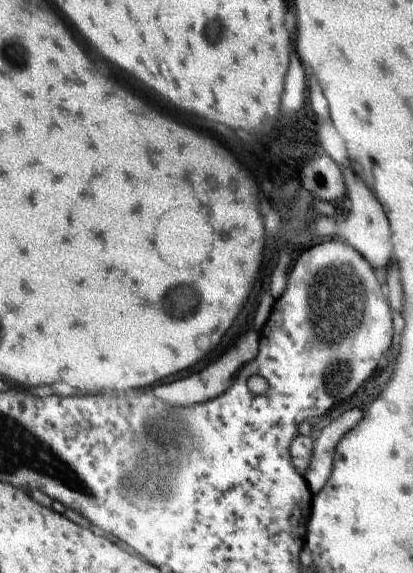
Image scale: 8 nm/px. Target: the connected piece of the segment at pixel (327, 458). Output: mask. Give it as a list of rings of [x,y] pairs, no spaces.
[[[352,408],[320,430],[318,438],[314,441],[310,468],[303,476],[312,494],[316,494],[326,484],[332,472],[336,446],[352,428],[356,428],[361,418],[364,418],[364,411]]]

